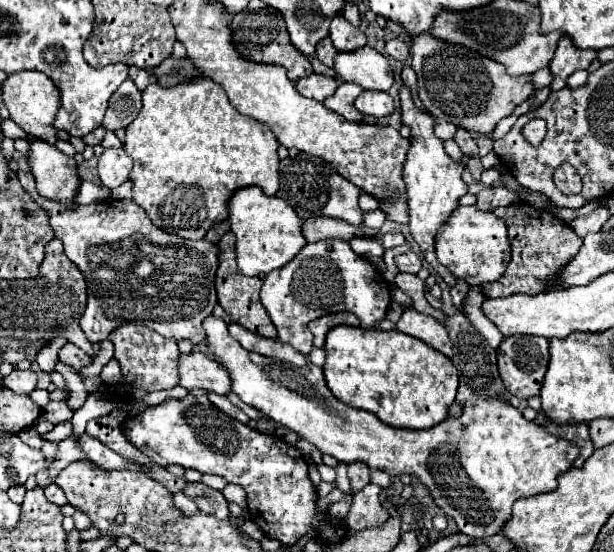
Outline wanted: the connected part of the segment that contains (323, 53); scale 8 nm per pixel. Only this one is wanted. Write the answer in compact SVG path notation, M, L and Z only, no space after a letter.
M327 37L325 41L321 41L321 43L317 43L317 57L319 57L319 61L325 63L327 67L333 65L333 55L335 55L335 53L337 53L337 49L335 49L335 45L329 41L329 37Z

